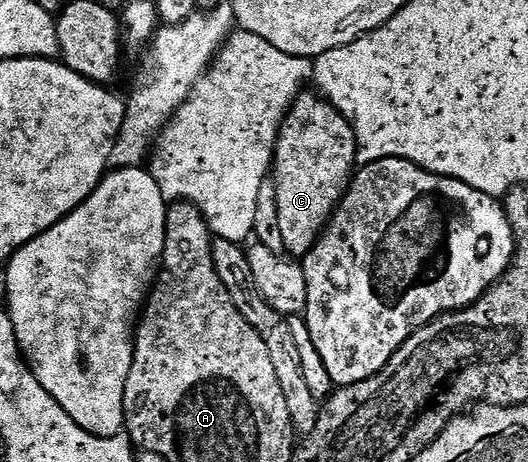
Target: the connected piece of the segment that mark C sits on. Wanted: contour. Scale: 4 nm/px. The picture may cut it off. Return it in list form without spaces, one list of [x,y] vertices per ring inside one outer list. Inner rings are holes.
[[[307,89],[293,100],[276,137],[273,164],[281,241],[288,256],[302,257],[315,248],[315,242],[351,186],[358,153],[354,126],[328,99]]]

